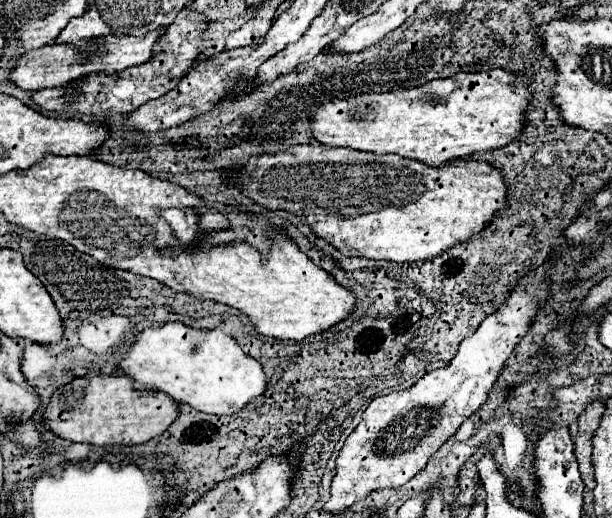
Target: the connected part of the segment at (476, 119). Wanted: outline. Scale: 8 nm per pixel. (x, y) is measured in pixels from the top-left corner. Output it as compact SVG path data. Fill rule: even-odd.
M506 70L456 74L444 80L432 80L418 88L394 88L385 93L364 93L346 100L330 100L322 104L310 118L310 134L324 146L348 146L352 150L374 154L398 154L402 158L420 160L428 166L440 166L456 158L466 158L478 150L494 150L508 144L520 134L524 114L532 92L526 86L522 74Z

